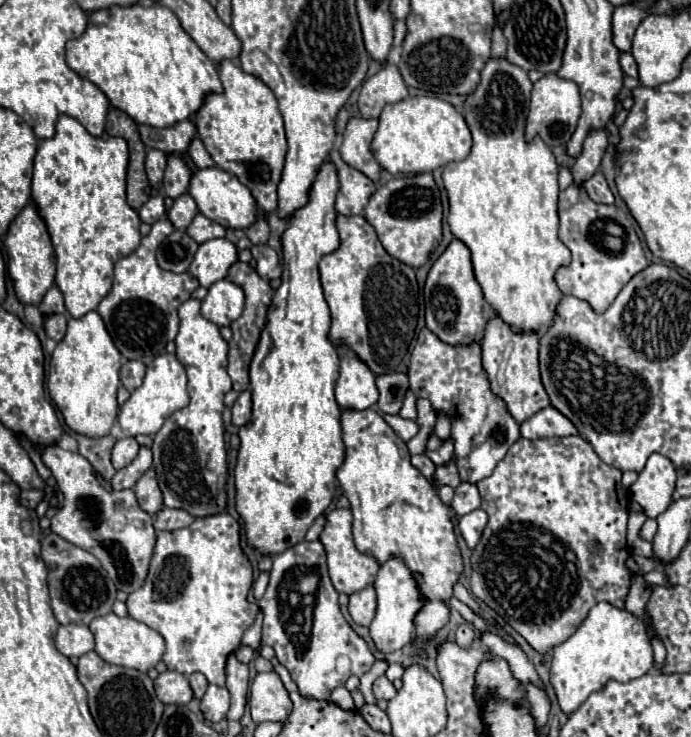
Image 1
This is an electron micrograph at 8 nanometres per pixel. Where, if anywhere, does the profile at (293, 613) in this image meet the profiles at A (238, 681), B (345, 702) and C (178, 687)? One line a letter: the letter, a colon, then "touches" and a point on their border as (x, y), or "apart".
A: apart
B: touches (334, 689)
C: apart

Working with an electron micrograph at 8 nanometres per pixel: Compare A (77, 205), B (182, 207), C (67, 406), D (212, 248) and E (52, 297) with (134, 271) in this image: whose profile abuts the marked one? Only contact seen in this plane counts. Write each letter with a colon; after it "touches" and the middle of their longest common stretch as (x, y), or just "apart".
A: touches (113, 270)
B: touches (170, 222)
C: touches (109, 334)
D: touches (194, 278)
E: apart

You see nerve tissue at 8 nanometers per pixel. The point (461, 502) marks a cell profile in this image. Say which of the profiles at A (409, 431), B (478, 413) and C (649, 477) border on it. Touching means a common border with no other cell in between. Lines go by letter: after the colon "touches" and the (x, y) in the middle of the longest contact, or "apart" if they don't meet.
A: apart
B: touches (469, 482)
C: apart

